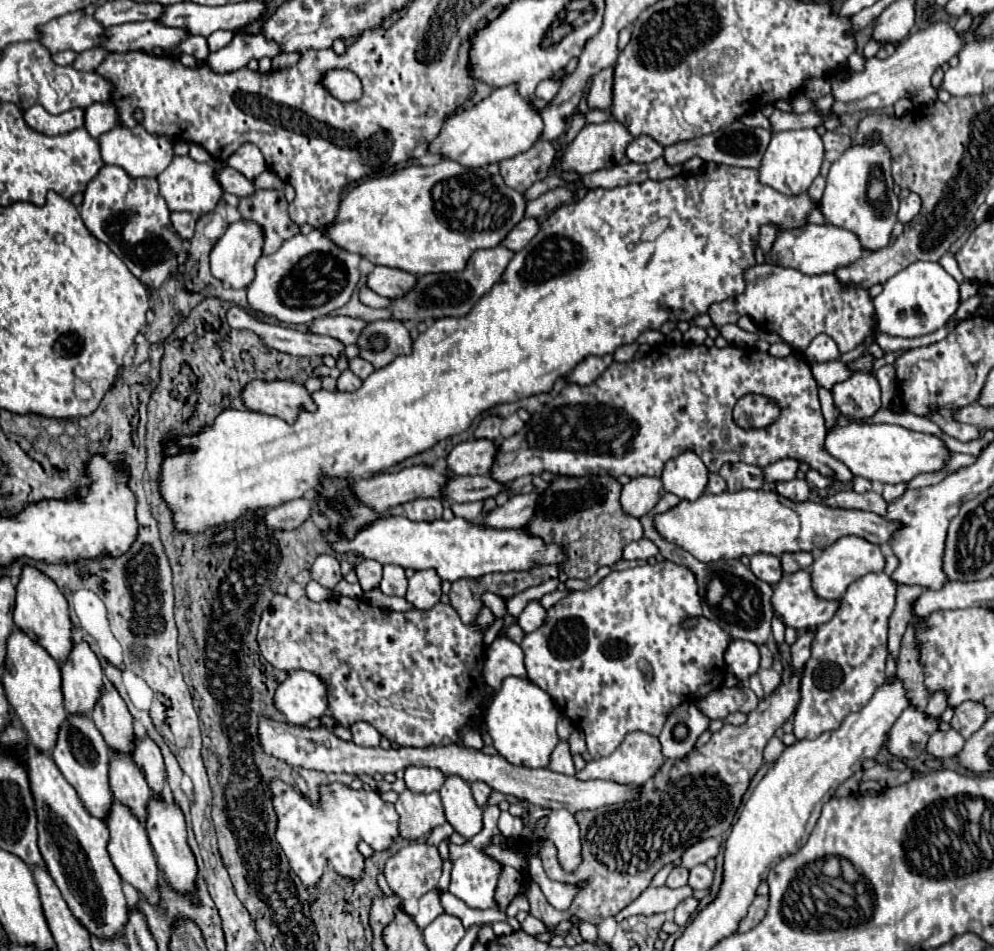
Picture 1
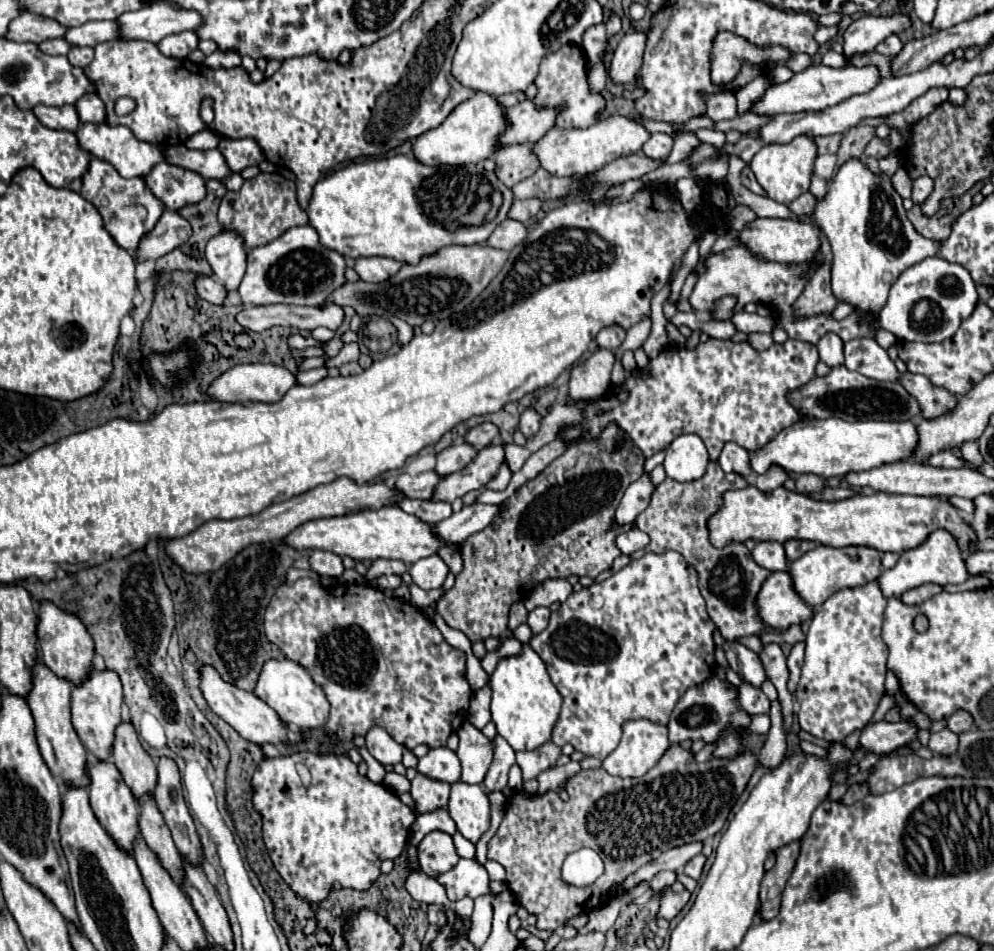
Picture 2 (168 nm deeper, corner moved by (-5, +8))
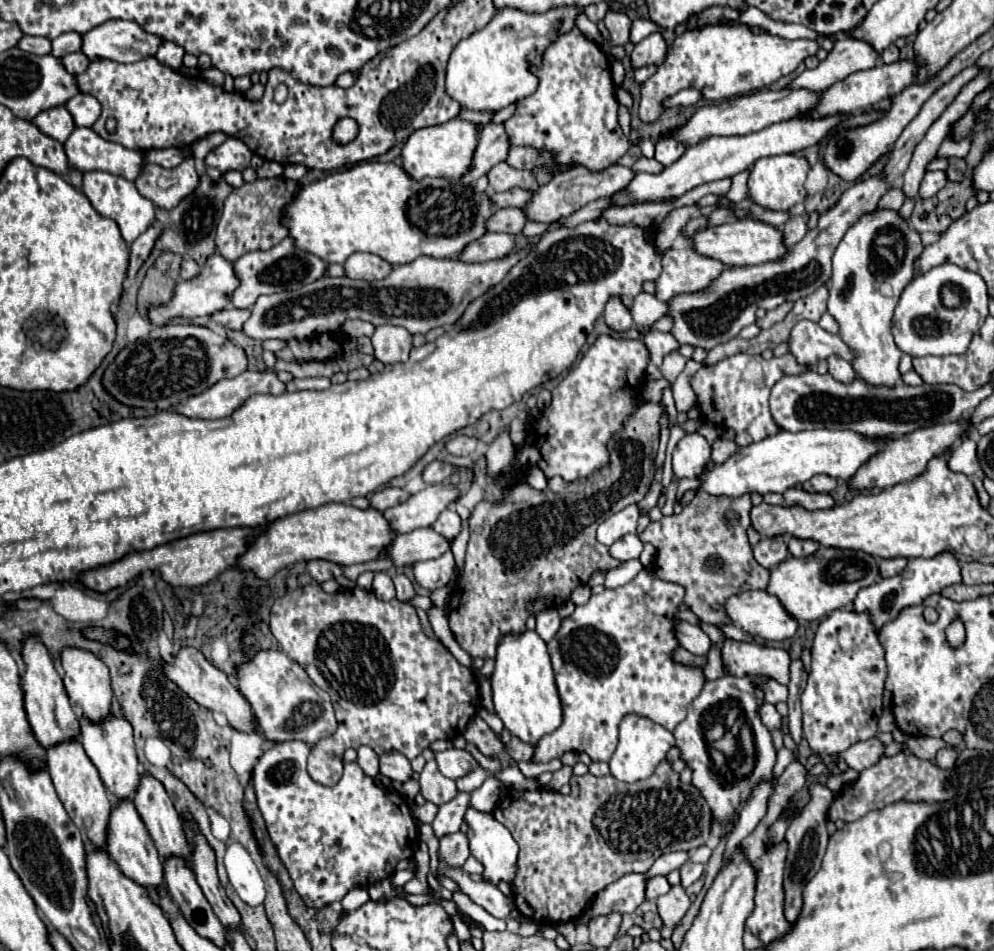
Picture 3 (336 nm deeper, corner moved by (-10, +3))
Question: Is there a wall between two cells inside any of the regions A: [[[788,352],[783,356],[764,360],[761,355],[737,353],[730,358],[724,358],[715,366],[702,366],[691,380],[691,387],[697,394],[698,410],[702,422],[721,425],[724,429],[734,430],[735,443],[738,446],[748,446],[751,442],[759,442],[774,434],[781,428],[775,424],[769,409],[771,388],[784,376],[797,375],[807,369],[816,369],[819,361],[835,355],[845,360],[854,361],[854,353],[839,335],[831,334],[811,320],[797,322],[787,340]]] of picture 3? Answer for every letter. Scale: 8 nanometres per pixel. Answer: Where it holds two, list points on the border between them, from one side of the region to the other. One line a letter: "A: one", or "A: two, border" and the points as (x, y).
A: two, border (788, 350), (797, 360), (807, 368)

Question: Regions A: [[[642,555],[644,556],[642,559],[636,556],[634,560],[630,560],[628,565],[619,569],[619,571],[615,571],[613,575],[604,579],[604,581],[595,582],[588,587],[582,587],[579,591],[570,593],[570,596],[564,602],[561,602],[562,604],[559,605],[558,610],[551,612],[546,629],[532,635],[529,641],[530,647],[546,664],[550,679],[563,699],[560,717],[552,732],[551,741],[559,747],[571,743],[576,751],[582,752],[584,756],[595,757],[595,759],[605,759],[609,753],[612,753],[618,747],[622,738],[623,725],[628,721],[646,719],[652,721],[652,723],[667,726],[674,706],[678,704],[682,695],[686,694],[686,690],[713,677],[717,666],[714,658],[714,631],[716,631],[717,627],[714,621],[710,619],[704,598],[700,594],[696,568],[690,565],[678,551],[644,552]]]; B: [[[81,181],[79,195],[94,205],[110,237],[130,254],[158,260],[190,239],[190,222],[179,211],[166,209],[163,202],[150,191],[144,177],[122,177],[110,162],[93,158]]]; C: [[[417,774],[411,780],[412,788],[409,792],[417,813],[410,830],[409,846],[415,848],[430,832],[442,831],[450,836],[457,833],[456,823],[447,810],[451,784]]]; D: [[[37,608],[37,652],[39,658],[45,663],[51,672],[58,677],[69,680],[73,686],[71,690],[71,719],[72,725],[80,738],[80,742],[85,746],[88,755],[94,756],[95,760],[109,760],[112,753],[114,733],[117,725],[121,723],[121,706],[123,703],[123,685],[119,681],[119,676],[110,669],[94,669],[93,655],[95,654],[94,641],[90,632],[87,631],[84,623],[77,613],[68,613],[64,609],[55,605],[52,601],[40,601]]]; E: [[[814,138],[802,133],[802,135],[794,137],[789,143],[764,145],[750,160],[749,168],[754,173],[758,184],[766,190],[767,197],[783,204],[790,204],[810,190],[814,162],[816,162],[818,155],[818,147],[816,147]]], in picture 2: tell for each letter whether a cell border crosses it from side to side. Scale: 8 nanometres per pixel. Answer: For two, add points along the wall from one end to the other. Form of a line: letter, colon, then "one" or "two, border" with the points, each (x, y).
A: one
B: two, border (166, 209), (153, 227), (138, 242), (135, 253)
C: two, border (446, 809), (438, 808), (431, 812), (417, 815)
D: two, border (93, 668), (84, 680), (73, 685)
E: one

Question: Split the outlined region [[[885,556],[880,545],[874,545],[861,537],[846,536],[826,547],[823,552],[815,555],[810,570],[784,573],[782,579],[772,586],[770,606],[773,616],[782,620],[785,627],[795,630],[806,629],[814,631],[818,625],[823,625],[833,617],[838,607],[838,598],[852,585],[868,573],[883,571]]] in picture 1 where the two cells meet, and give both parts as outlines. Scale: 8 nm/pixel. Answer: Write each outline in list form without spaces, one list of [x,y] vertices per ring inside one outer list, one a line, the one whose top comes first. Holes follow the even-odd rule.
[[[846,536],[835,541],[833,545],[826,547],[823,552],[815,555],[813,564],[810,567],[811,588],[817,597],[827,601],[834,601],[841,598],[842,593],[852,585],[853,582],[861,580],[868,573],[879,573],[883,571],[885,556],[880,545],[874,545],[861,539],[861,537]]]
[[[810,570],[784,573],[782,579],[772,586],[773,594],[770,597],[770,606],[773,616],[782,620],[785,627],[793,627],[795,630],[806,629],[814,631],[818,625],[823,625],[833,617],[837,610],[838,600],[827,601],[817,597],[811,588]]]

